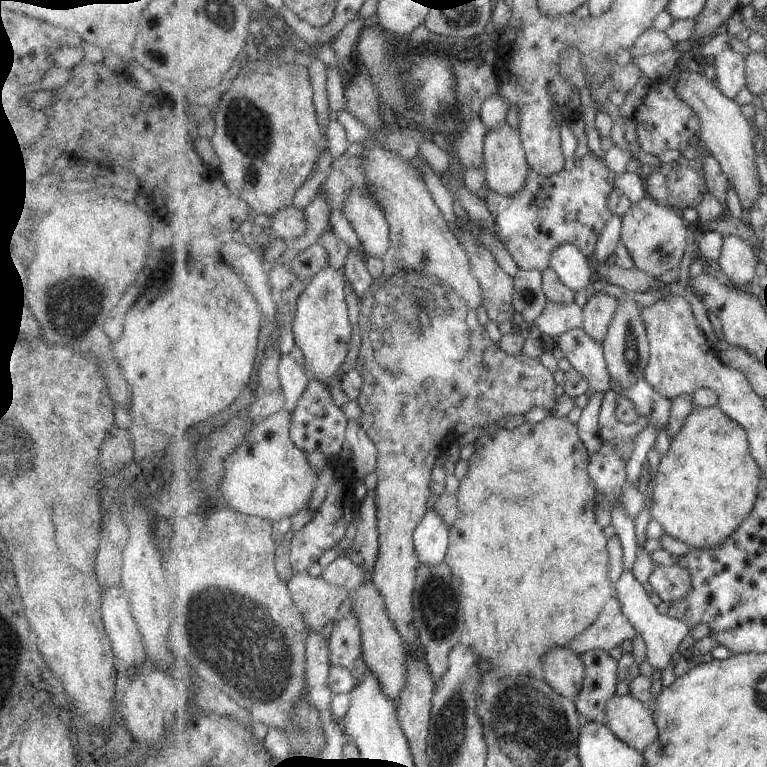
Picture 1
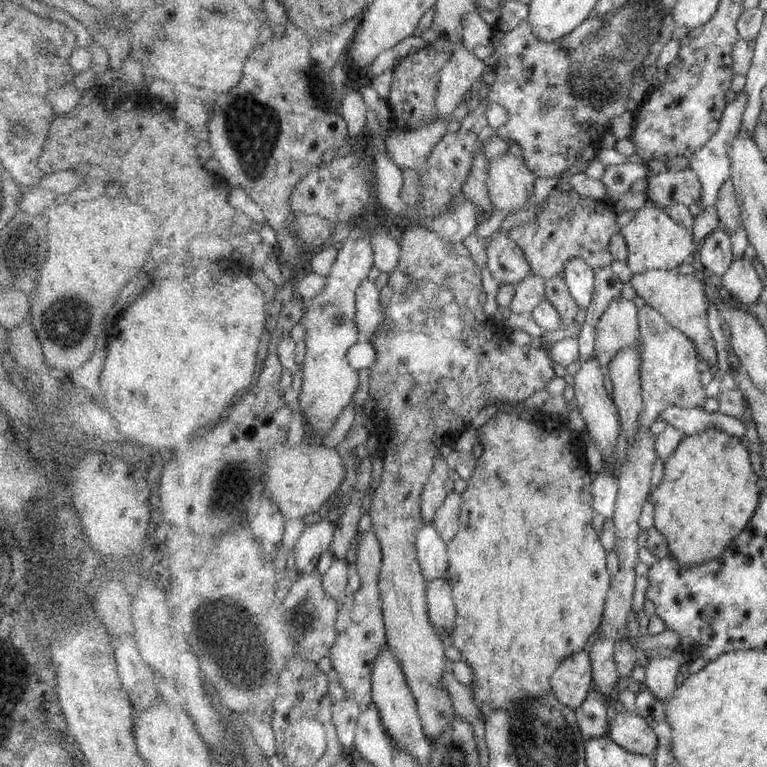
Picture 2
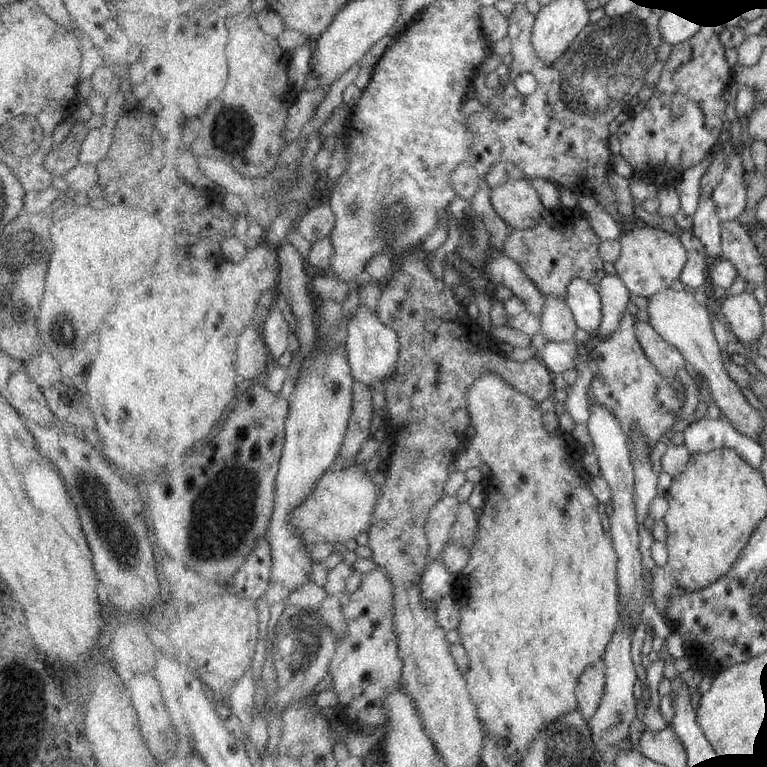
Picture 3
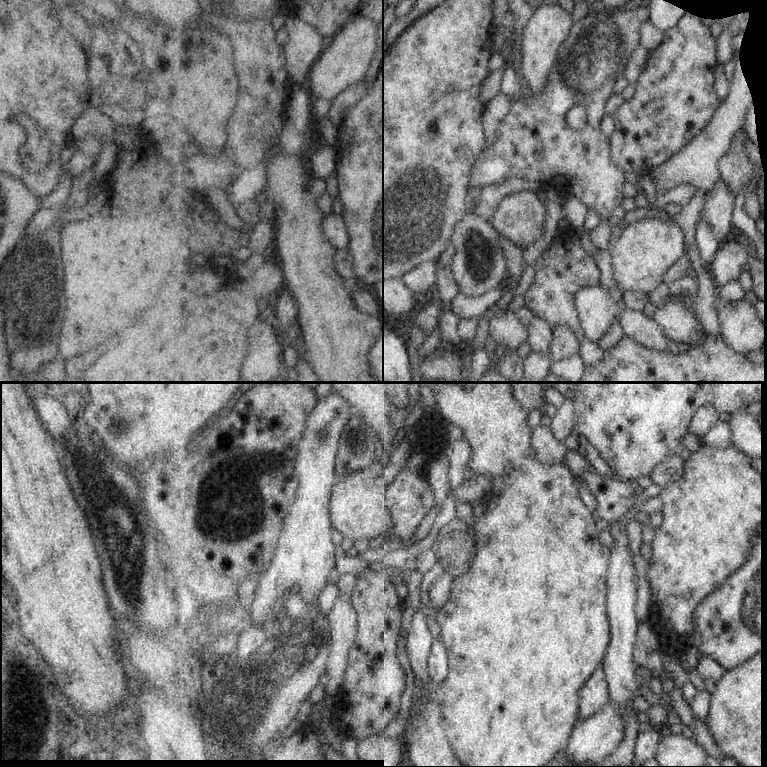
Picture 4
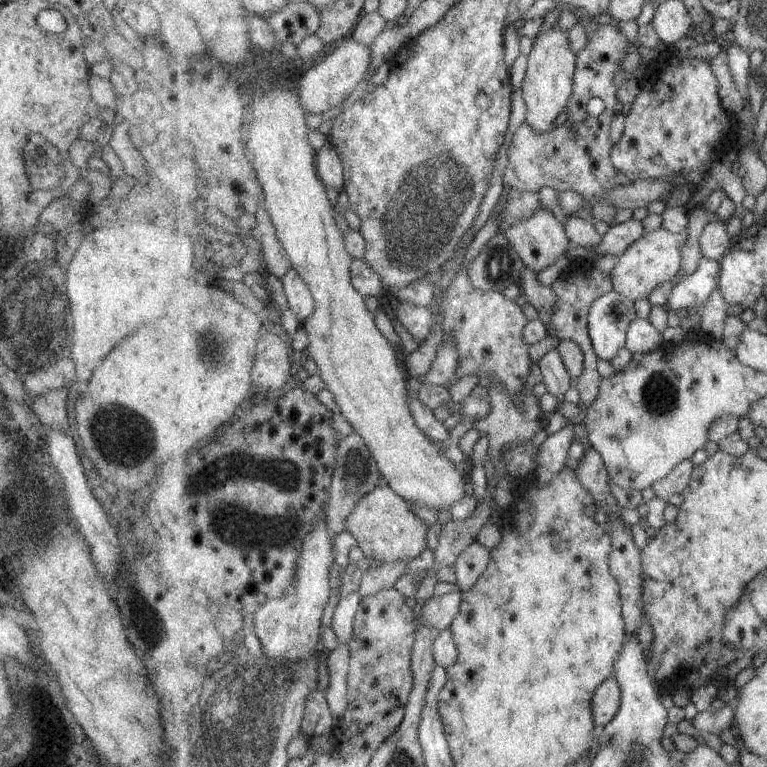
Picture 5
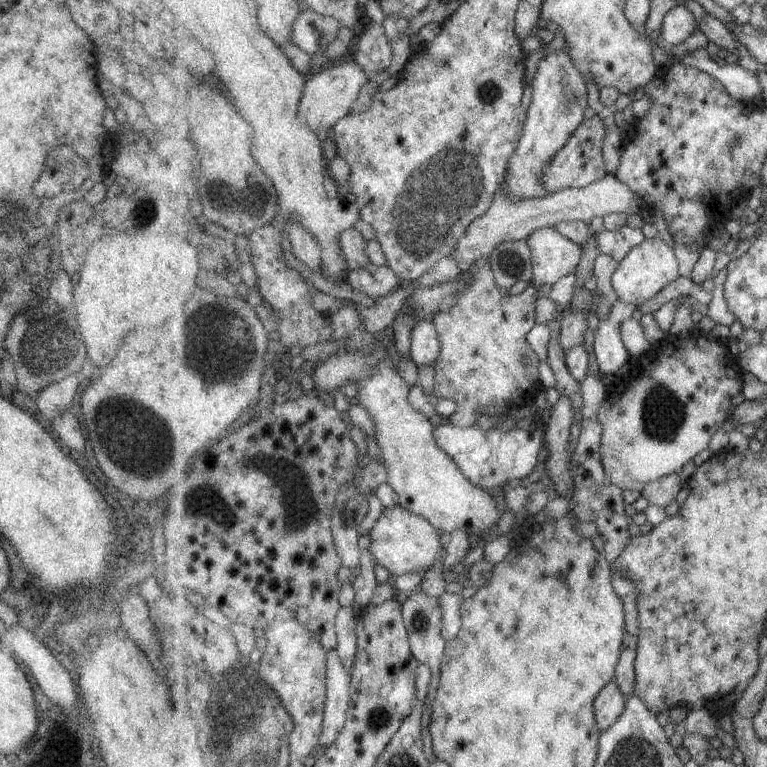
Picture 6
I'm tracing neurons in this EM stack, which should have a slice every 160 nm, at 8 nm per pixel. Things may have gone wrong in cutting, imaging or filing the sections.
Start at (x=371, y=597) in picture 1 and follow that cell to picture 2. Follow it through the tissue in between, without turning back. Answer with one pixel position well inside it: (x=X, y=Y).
(x=399, y=707)

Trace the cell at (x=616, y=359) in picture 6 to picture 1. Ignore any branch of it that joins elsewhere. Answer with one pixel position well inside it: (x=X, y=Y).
(x=574, y=268)

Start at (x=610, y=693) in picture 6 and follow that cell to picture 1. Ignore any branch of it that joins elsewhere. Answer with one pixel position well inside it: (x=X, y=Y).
(x=566, y=673)

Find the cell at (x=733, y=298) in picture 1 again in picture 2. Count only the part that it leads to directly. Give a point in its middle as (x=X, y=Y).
(x=750, y=342)

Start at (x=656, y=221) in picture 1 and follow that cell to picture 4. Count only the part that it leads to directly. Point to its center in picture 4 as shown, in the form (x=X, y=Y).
(x=645, y=251)

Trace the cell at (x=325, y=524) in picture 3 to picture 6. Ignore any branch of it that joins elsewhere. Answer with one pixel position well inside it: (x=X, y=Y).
(x=403, y=542)

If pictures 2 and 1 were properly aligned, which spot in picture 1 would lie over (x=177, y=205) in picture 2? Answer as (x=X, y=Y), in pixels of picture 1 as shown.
(x=179, y=208)

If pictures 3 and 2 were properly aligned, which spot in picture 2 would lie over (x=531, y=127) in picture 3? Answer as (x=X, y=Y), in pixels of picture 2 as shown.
(x=530, y=125)

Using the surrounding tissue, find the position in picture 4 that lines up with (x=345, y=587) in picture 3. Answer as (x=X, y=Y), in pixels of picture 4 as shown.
(x=347, y=572)

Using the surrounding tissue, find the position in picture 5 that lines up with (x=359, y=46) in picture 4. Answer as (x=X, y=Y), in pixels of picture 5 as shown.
(x=361, y=49)

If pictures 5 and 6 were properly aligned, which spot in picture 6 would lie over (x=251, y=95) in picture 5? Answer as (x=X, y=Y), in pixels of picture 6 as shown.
(x=251, y=95)

